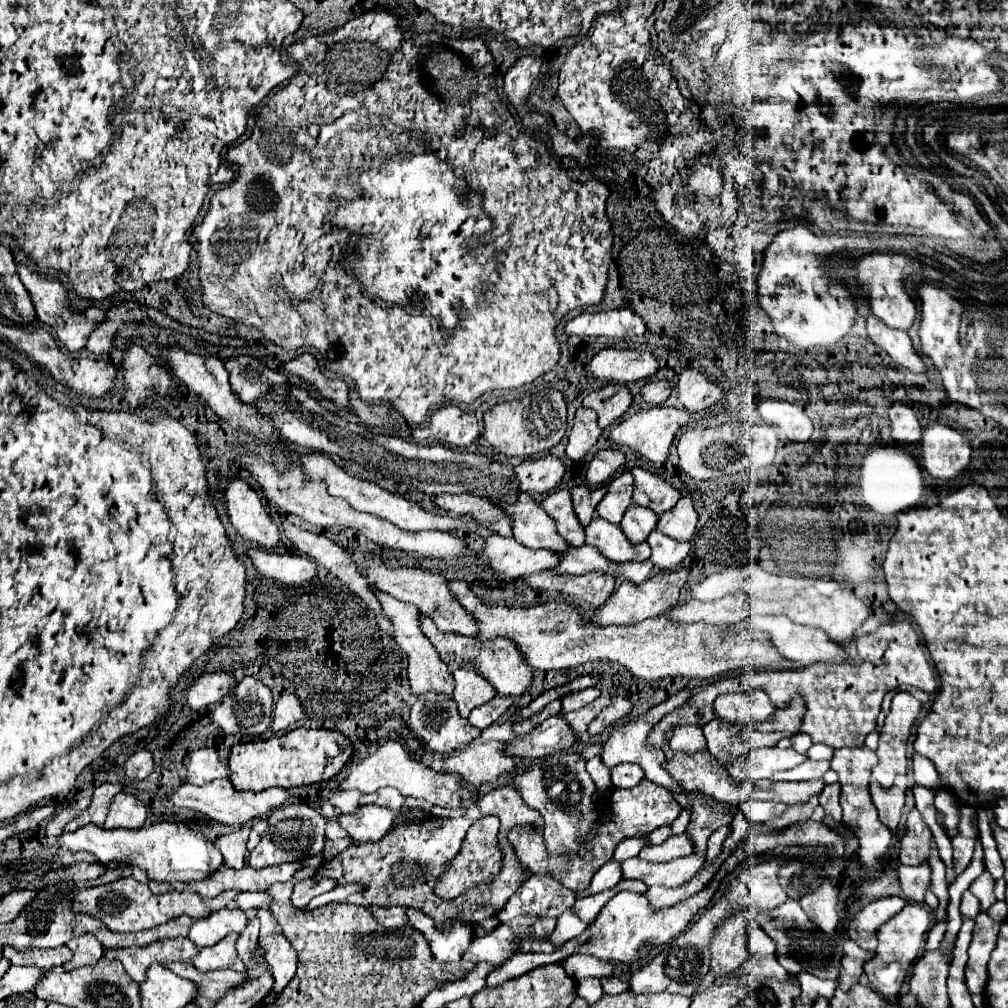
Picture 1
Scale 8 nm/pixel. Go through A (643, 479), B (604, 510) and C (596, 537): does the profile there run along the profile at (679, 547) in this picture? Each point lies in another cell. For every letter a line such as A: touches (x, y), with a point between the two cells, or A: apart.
A: apart
B: apart
C: touches (650, 549)

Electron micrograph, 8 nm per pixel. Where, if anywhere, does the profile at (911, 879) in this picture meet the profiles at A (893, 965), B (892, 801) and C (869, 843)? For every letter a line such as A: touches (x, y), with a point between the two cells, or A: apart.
A: touches (916, 901)
B: apart
C: apart

